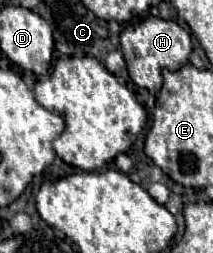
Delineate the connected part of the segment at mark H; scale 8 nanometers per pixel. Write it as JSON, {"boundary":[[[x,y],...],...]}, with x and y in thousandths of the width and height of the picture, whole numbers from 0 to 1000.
{"boundary":[[[695,63],[657,95],[610,103],[563,134],[563,198],[582,213],[610,308],[648,340],[695,348],[704,364],[742,364],[751,340],[761,340],[751,285],[770,269],[836,277],[883,245],[883,221],[901,206],[901,150],[864,111],[845,111],[808,79],[761,79],[761,71],[732,71],[732,63]]]}

